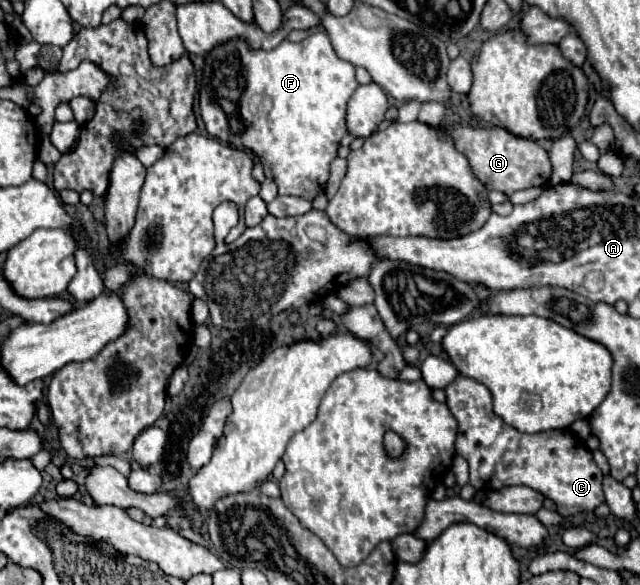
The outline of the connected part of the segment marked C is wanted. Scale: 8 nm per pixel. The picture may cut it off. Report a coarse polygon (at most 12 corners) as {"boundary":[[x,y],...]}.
{"boundary":[[486,385],[446,405],[470,485],[530,487],[562,517],[604,503],[602,471],[568,429],[520,433]]}

